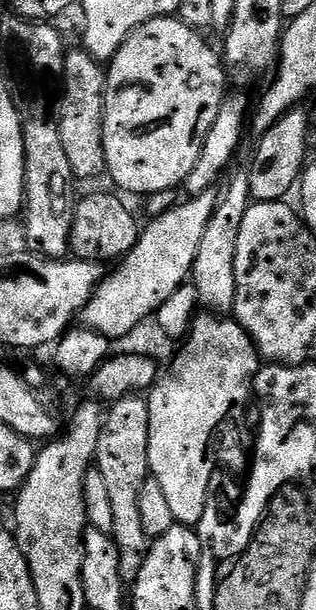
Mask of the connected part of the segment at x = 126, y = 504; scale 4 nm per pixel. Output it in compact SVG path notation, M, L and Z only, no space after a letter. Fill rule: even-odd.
M142 396L122 397L106 410L101 421L93 465L101 479L105 479L105 488L109 494L109 504L113 511L111 536L119 557L119 572L123 575L134 574L143 566L143 558L149 548L148 538L143 535L139 510L139 492L149 477L147 407Z

